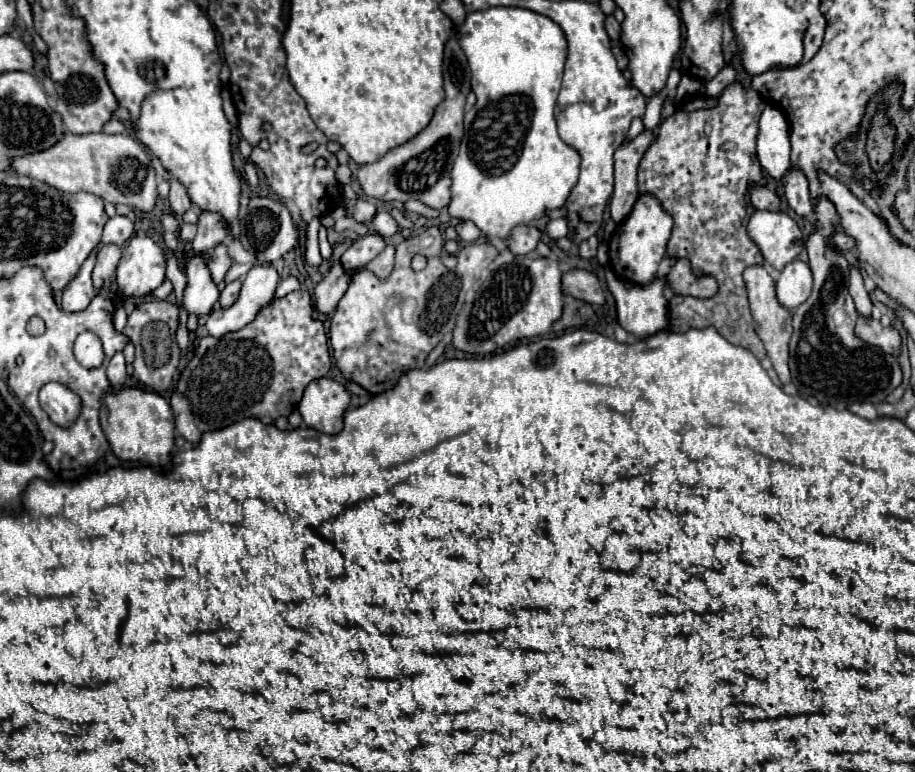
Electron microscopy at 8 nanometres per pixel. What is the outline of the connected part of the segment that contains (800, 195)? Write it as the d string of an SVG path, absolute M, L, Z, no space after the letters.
M790 168L786 172L786 202L788 206L798 214L798 216L810 216L814 212L814 204L810 200L810 190L808 190L808 180L804 174L796 168Z

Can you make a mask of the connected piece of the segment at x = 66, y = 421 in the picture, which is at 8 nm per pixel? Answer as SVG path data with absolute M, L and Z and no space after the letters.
M46 382L38 394L42 410L56 426L68 428L80 414L80 396L60 382Z

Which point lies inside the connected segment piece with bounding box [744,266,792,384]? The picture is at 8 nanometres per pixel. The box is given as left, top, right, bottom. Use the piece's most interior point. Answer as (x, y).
(773, 324)

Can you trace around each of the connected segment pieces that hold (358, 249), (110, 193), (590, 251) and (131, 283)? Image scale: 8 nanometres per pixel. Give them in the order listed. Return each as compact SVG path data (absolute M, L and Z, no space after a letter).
M366 234L360 240L356 240L340 258L344 268L358 268L366 262L370 262L376 254L384 250L384 240L378 234Z
M66 132L64 138L38 154L28 154L24 158L14 158L12 166L18 174L36 178L54 186L60 192L92 192L106 202L126 204L140 212L152 212L158 192L156 192L156 172L144 150L144 144L128 134L84 134L76 136Z
M596 236L584 240L580 244L580 258L592 258L592 256L596 256L596 244L598 244L598 238Z
M132 236L118 262L116 282L124 296L146 296L162 284L164 272L164 250L148 236Z

